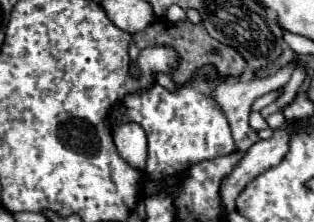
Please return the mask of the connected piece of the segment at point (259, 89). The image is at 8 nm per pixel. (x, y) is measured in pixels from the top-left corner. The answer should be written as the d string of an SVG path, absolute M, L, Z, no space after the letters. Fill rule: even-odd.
M291 61L289 65L285 65L283 69L279 69L275 75L265 77L265 79L253 79L253 81L237 79L237 81L221 81L221 83L217 83L217 85L215 85L215 89L213 89L213 99L217 101L217 105L221 107L221 111L225 113L225 117L227 117L227 121L229 121L231 133L237 150L247 151L253 143L257 143L257 141L259 141L257 133L255 133L255 131L247 125L253 101L255 101L257 97L261 97L261 95L269 93L269 91L281 89L281 87L289 81L289 77L291 77L291 73L293 73L295 65L297 65L297 61Z

